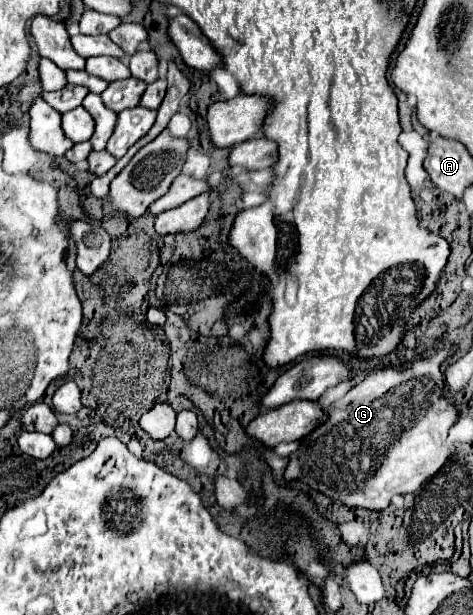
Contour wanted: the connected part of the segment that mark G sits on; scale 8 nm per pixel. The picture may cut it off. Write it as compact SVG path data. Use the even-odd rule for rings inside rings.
M443 348L433 358L415 362L409 370L375 370L343 398L325 406L323 412L327 414L327 420L301 440L301 446L289 456L283 478L287 482L299 480L309 488L323 492L325 496L347 506L369 510L387 508L391 496L395 494L415 492L421 482L431 478L451 456L447 446L447 432L457 420L457 408L447 396L447 386L439 366L453 352L455 348Z

